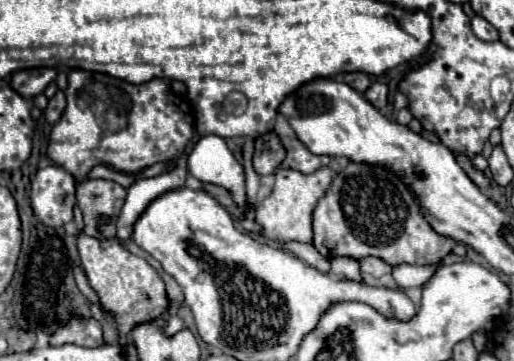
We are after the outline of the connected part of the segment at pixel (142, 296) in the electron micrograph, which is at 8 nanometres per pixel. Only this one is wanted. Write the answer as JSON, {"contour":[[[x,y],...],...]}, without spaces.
{"contour":[[[84,233],[78,237],[78,253],[90,287],[96,291],[102,309],[114,317],[118,329],[132,329],[167,311],[166,285],[158,271],[144,257],[130,253],[116,239],[98,239]]]}

